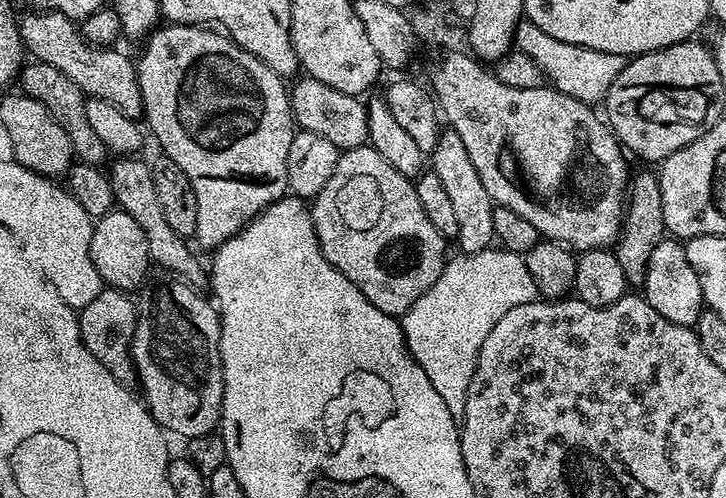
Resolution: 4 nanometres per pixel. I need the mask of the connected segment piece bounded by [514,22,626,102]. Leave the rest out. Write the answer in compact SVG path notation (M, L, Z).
M522 22L516 27L514 44L519 51L524 52L537 64L541 77L551 87L557 88L562 94L585 102L603 101L626 63L625 57L618 54L606 54L598 50L574 46L570 42L558 42L558 38L550 38L550 34L538 30L538 26L527 22Z

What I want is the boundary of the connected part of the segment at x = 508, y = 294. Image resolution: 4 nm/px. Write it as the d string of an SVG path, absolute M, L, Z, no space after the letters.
M489 246L483 252L471 253L469 260L472 260L469 264L459 264L449 259L438 282L402 317L408 353L426 370L426 378L430 378L434 390L438 390L457 422L464 419L470 378L474 378L476 359L482 342L486 342L486 334L494 330L494 322L506 310L514 310L514 306L522 306L538 296L534 278L530 278L521 253Z

